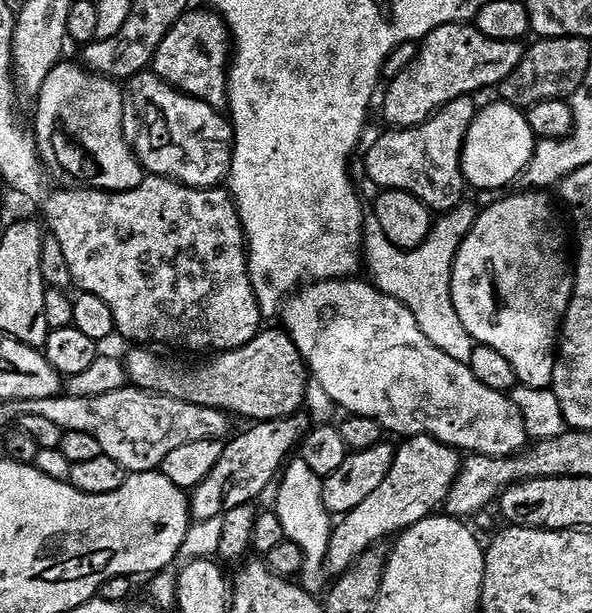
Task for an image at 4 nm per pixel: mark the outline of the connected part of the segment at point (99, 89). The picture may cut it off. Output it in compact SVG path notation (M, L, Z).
M61 61L49 73L49 77L45 77L45 85L39 90L37 102L39 104L35 107L35 127L33 123L33 134L35 136L35 145L39 149L39 158L43 161L43 166L48 172L51 171L55 175L60 175L63 179L68 179L68 184L78 185L83 189L90 189L92 191L132 191L143 184L145 178L145 170L135 153L132 140L127 139L127 135L123 132L123 95L125 99L125 91L122 86L114 79L107 79L104 75L96 75L95 72L87 70L86 67L80 65L78 62L67 63L68 61Z

